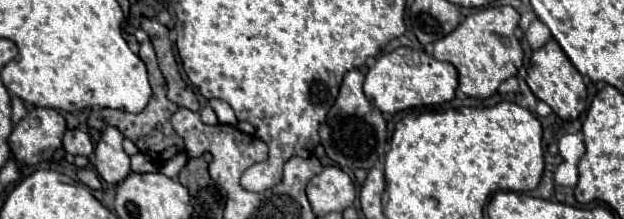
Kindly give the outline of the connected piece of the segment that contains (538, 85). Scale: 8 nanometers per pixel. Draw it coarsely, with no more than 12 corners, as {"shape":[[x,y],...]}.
{"shape":[[555,39],[533,51],[527,85],[563,121],[587,89]]}

